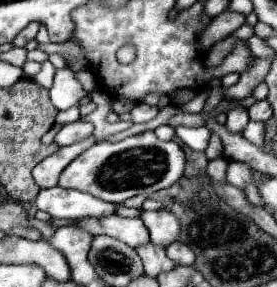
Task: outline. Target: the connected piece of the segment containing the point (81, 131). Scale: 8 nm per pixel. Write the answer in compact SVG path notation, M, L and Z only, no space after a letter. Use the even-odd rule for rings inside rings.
M75 121L65 125L57 135L55 135L55 143L57 145L73 145L77 141L83 141L85 137L89 137L93 133L93 125L89 121Z

